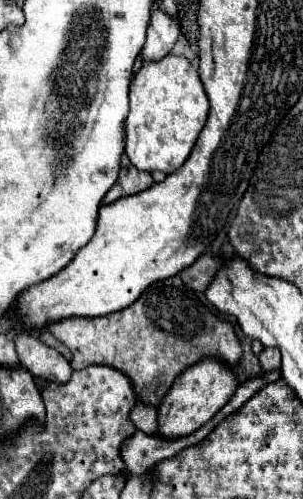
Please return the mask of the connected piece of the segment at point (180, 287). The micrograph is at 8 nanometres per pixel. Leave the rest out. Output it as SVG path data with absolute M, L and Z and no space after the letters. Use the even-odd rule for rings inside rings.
M179 276L151 284L139 300L125 310L103 318L65 318L49 322L47 330L71 352L73 370L101 362L123 370L133 380L137 398L151 408L157 408L163 402L173 380L183 372L183 368L193 366L203 356L217 356L231 366L237 366L237 360L241 358L241 346L233 326L219 320ZM157 374L165 374L165 382L161 386L155 384Z

